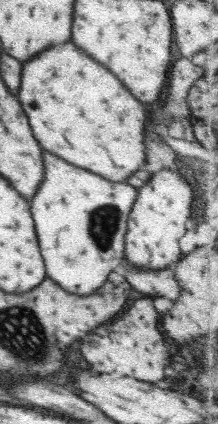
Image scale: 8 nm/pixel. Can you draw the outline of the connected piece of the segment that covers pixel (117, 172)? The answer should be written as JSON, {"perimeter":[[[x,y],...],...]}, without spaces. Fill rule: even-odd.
{"perimeter":[[[69,41],[45,49],[20,65],[16,98],[42,150],[112,183],[124,182],[135,171],[147,169],[143,145],[147,108],[137,105],[129,91],[107,69]]]}

